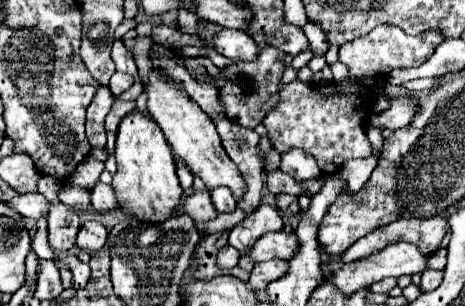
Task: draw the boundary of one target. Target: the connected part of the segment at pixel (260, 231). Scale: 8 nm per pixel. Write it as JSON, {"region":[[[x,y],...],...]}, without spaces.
{"region":[[[259,205],[255,213],[249,213],[245,221],[241,221],[229,235],[229,245],[235,247],[239,253],[249,251],[259,237],[269,231],[281,231],[283,221],[277,209],[269,205]]]}

